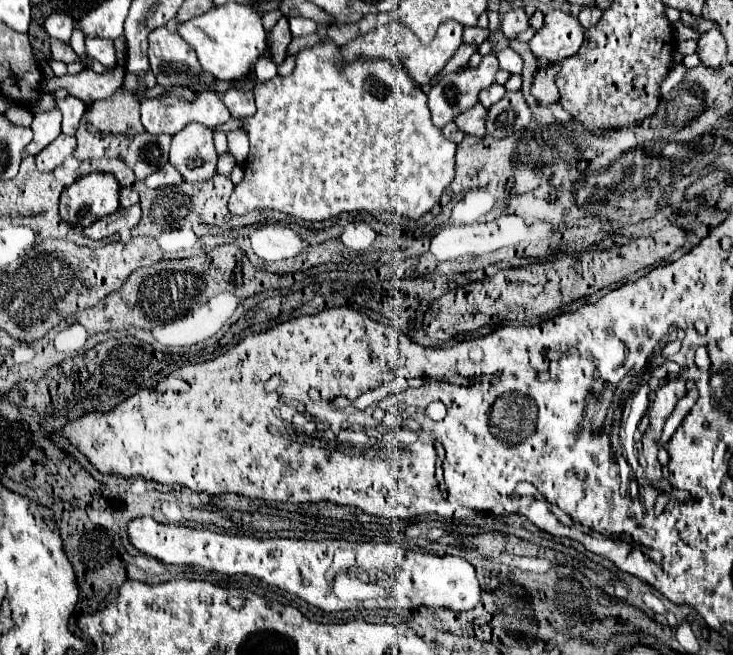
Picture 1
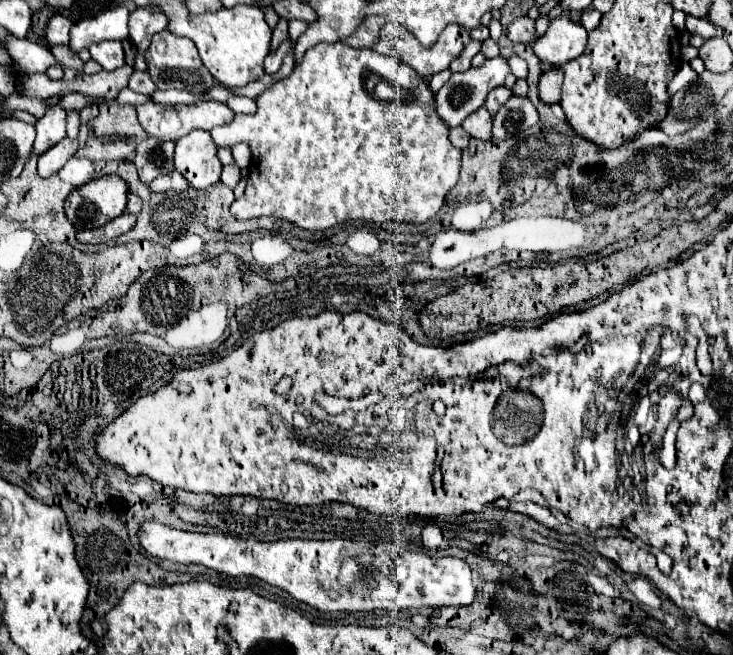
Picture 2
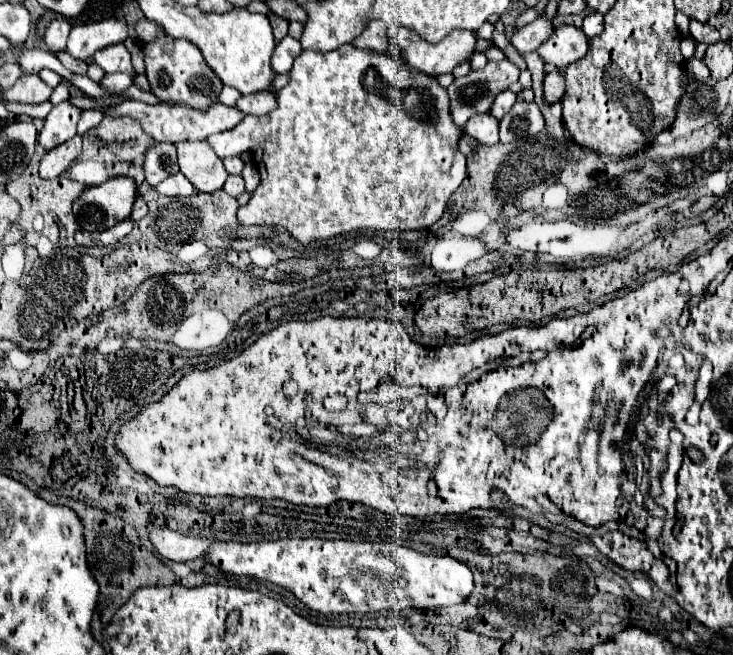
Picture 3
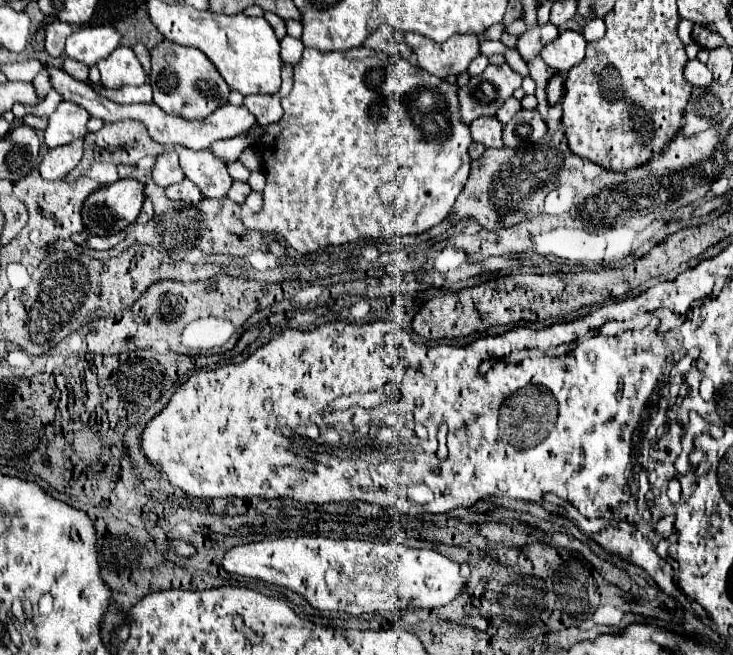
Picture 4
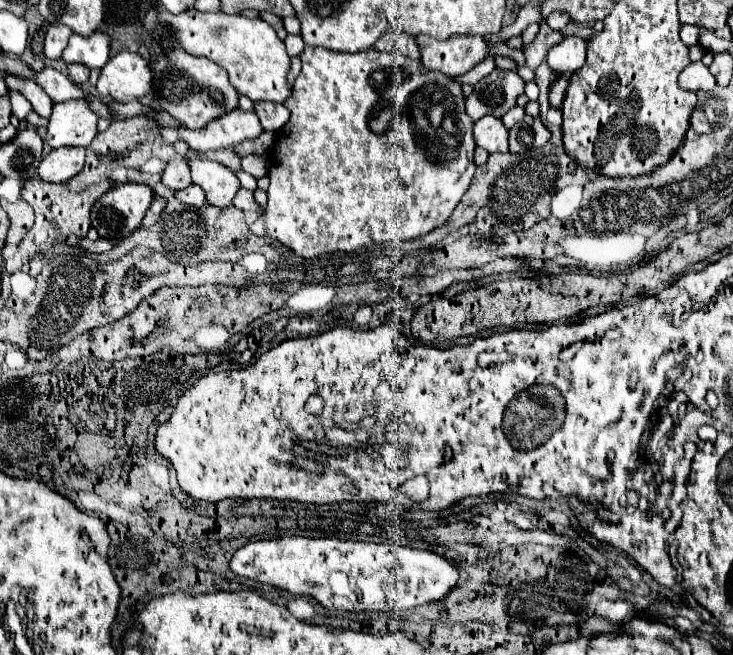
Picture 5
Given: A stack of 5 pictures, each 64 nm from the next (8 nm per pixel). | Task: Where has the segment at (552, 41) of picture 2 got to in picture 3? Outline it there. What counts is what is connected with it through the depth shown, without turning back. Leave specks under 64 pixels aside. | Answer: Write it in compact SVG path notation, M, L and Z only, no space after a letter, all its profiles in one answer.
M560 26L554 34L538 48L540 58L546 64L564 70L568 64L584 58L588 52L588 38L576 26Z

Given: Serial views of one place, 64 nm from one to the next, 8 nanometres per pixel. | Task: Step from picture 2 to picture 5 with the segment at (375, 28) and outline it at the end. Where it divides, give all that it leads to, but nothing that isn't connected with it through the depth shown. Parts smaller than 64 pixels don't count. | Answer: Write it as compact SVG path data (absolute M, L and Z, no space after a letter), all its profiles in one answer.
M392 28L376 42L374 48L378 52L392 52L392 50L396 50L396 52L412 58L412 60L420 60L420 50L418 50L416 40L410 34L406 34L406 32L394 32Z

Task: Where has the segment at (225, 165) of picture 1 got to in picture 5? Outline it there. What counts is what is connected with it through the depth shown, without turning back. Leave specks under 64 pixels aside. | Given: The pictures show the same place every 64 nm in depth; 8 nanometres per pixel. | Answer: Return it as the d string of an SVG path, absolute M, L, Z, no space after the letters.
M244 188L236 194L236 198L234 198L234 206L236 206L238 210L242 210L242 212L248 212L248 214L256 216L256 218L264 216L264 212L266 212L260 204L256 204L254 194L252 194L250 190L244 190Z

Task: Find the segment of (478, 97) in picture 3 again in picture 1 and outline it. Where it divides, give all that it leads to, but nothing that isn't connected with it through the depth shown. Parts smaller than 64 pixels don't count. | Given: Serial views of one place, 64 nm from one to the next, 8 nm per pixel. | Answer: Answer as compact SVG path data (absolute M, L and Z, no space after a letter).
M494 54L484 56L478 68L466 68L464 72L456 72L456 74L448 74L444 76L428 94L428 108L432 112L432 122L442 128L450 122L454 122L454 118L460 112L466 112L468 108L472 108L472 104L478 104L478 94L484 88L490 88L496 82L496 74L500 72L500 64L496 60Z

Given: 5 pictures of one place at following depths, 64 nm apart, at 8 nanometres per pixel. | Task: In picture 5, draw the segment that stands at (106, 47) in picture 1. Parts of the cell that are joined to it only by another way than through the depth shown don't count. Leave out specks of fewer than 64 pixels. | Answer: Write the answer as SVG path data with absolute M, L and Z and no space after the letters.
M120 52L102 66L96 88L104 100L112 98L122 104L140 102L152 92L150 62L136 52Z

